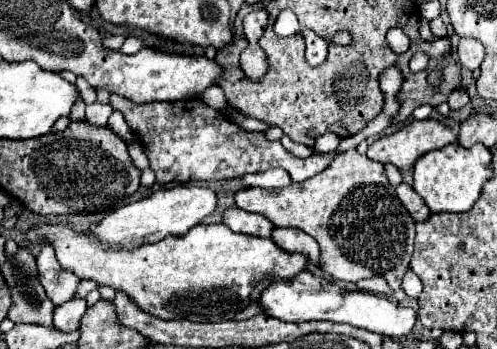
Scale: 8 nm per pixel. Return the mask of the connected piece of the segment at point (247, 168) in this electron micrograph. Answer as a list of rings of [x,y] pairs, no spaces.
[[[112,95],[110,105],[126,117],[126,121],[136,131],[138,141],[144,145],[144,149],[148,147],[150,167],[156,173],[156,181],[160,185],[172,183],[172,181],[186,183],[190,179],[196,179],[196,181],[234,179],[234,177],[242,177],[242,175],[248,175],[248,173],[260,173],[260,171],[276,169],[276,167],[286,169],[290,173],[292,181],[306,181],[308,177],[314,177],[316,173],[320,173],[336,157],[336,153],[322,153],[322,155],[316,153],[316,155],[312,155],[312,159],[298,159],[298,157],[290,155],[282,147],[280,141],[268,141],[264,137],[264,133],[248,133],[248,131],[240,129],[224,113],[206,107],[202,101],[190,101],[184,111],[176,111],[174,103],[142,103],[142,105],[138,105],[138,103],[132,103],[126,97]]]

